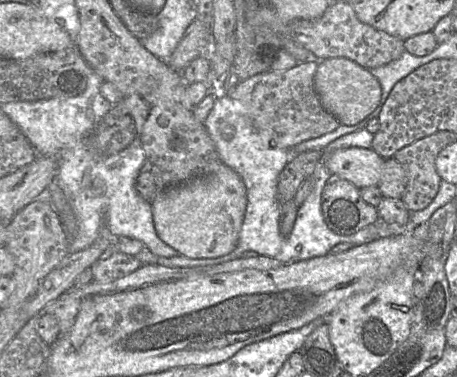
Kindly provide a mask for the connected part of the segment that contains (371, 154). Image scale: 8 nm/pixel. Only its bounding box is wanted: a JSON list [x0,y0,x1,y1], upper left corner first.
[321,147,385,190]

